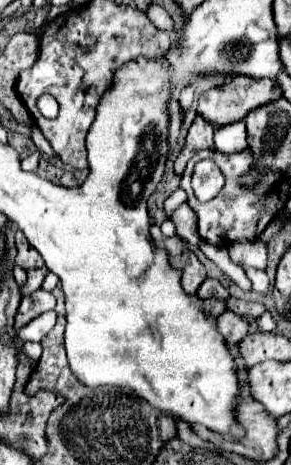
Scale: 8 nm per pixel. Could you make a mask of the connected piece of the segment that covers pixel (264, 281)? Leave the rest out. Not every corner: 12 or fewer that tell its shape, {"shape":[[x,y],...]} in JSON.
{"shape":[[251,267],[244,270],[252,288],[263,296],[270,292],[265,271]]}

